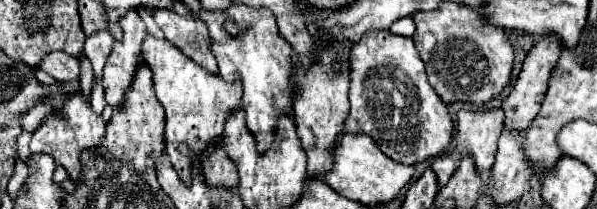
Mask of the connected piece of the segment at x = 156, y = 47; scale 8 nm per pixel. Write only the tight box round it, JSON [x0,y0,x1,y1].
[142,35,242,185]

